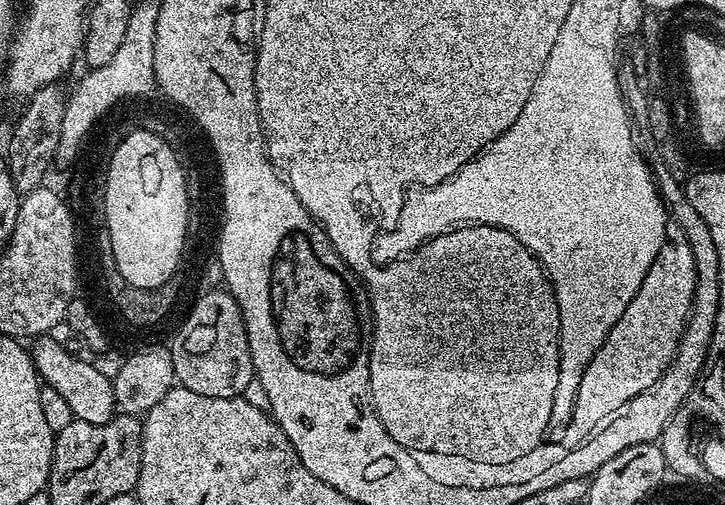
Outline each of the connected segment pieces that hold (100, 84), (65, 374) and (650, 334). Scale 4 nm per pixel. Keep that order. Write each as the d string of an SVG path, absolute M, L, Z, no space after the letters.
M136 4L132 10L132 17L126 26L126 34L122 37L122 46L114 53L114 58L106 62L106 66L91 69L80 80L80 85L65 99L64 113L62 114L62 126L60 137L56 147L60 150L60 168L68 164L68 160L77 163L72 152L81 155L82 144L89 139L84 128L93 131L104 119L104 108L112 104L117 97L128 96L129 93L141 92L147 88L151 79L151 53L154 50L154 30L156 29L157 5Z
M45 334L31 345L32 361L36 374L47 387L53 388L66 398L73 417L85 420L87 424L104 424L117 415L116 399L112 389L111 379L103 376L88 360L79 360L72 352L67 352L51 335Z
M683 238L665 240L662 250L658 250L658 258L654 258L650 270L646 270L642 286L626 310L622 310L622 318L614 322L610 334L606 334L606 342L598 346L598 354L590 358L590 366L586 366L582 374L578 398L574 398L574 414L563 438L565 445L575 446L588 439L628 404L630 398L638 398L638 394L655 388L668 373L692 312L697 263L697 251Z

